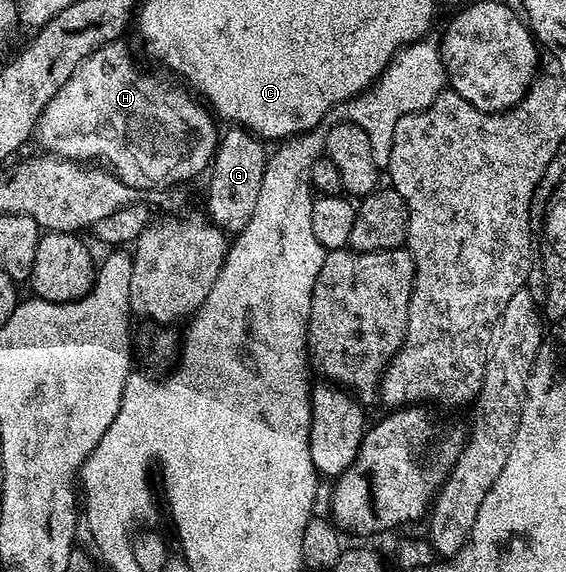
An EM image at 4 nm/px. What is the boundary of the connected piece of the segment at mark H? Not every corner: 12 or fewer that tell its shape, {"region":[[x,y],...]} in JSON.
{"region":[[117,40],[36,121],[137,192],[211,167],[217,119]]}

